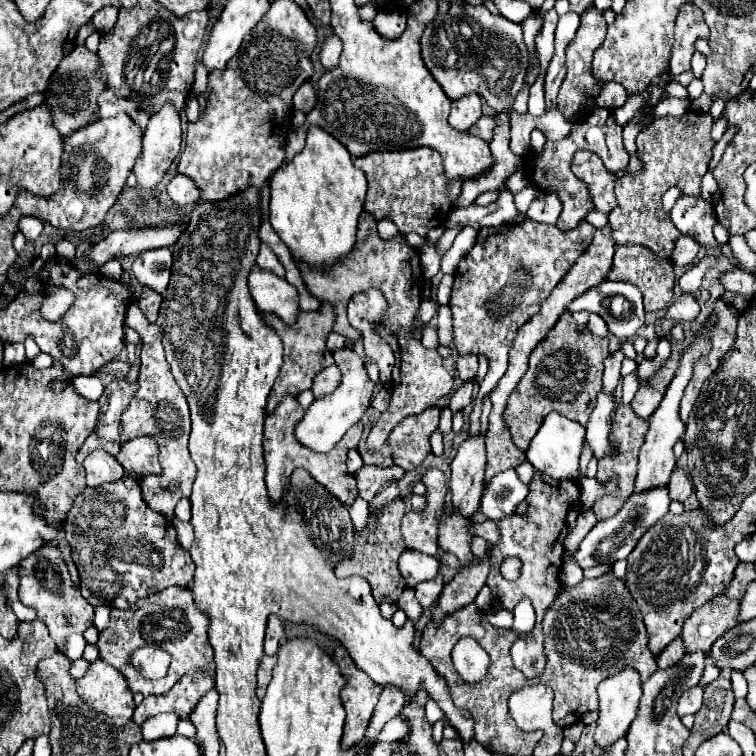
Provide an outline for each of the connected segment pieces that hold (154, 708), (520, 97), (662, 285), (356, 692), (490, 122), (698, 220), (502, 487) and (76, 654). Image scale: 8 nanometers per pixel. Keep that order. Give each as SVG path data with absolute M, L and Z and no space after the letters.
M186 674L164 696L146 696L142 704L136 706L132 720L138 726L142 726L144 720L162 712L176 712L178 716L186 716L192 712L192 708L196 708L200 698L212 688L214 688L214 678L204 674Z
M526 82L526 84L524 84L524 88L516 94L516 100L514 100L514 106L512 106L512 108L514 108L518 114L526 114L526 112L528 112L528 96L530 96L530 86L532 86L532 84L528 84L528 82Z
M632 244L616 246L614 264L612 264L612 270L608 274L608 280L626 280L630 284L636 284L636 288L640 288L640 292L644 294L644 308L646 308L646 312L664 310L674 300L676 278L674 278L672 262L668 258L660 258L660 256L652 254L644 246L632 246Z
M338 648L334 654L334 660L340 666L340 672L348 680L346 688L342 690L342 704L346 708L346 724L344 724L344 736L342 736L342 748L352 748L358 740L364 738L366 726L372 718L374 706L378 702L378 696L382 692L382 686L376 684L370 676L360 672L356 668L354 660L350 660L346 648Z
M480 116L476 124L472 124L472 128L468 130L472 136L478 136L486 142L492 140L492 130L494 130L494 124L496 124L496 118L490 118L490 116Z
M680 196L670 212L672 222L684 234L696 236L704 246L714 246L712 226L716 224L716 214L710 202L696 196Z
M506 470L486 484L480 510L490 520L498 522L506 516L512 516L516 508L526 500L526 496L528 486L518 478L516 470Z
M70 636L70 640L66 642L66 656L68 656L70 660L80 658L80 656L84 654L86 644L88 644L88 642L84 640L84 636Z

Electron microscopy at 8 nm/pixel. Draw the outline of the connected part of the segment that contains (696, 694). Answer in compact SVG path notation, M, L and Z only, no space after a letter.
M700 686L684 692L684 696L680 696L680 700L678 700L678 716L696 714L702 706L702 696L704 696L704 690Z

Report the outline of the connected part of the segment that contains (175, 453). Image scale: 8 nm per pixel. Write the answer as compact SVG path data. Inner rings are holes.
M132 300L126 312L126 324L132 326L140 338L142 338L142 354L140 354L140 376L138 376L138 392L132 398L130 406L122 414L122 434L126 438L138 438L138 436L152 436L160 448L160 466L162 472L160 476L146 476L140 482L144 502L166 516L168 520L174 520L174 506L182 500L188 498L192 492L194 476L196 476L196 466L190 460L188 454L188 436L190 436L190 412L188 412L188 402L186 396L182 394L180 386L176 384L170 364L164 356L162 348L162 330L148 322L148 318L142 314L138 308L138 302Z

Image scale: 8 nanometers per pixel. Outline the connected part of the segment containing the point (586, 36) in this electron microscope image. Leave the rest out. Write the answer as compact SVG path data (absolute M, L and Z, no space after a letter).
M590 8L588 12L584 12L580 16L580 20L582 20L582 24L580 24L574 40L566 48L566 68L568 68L568 72L566 72L566 78L564 78L560 94L558 94L558 110L562 112L562 116L568 122L576 122L580 112L588 104L592 104L604 88L604 82L600 82L592 76L592 56L594 56L594 50L604 42L606 28L608 28L606 20L604 20L602 12L598 12L596 8Z

